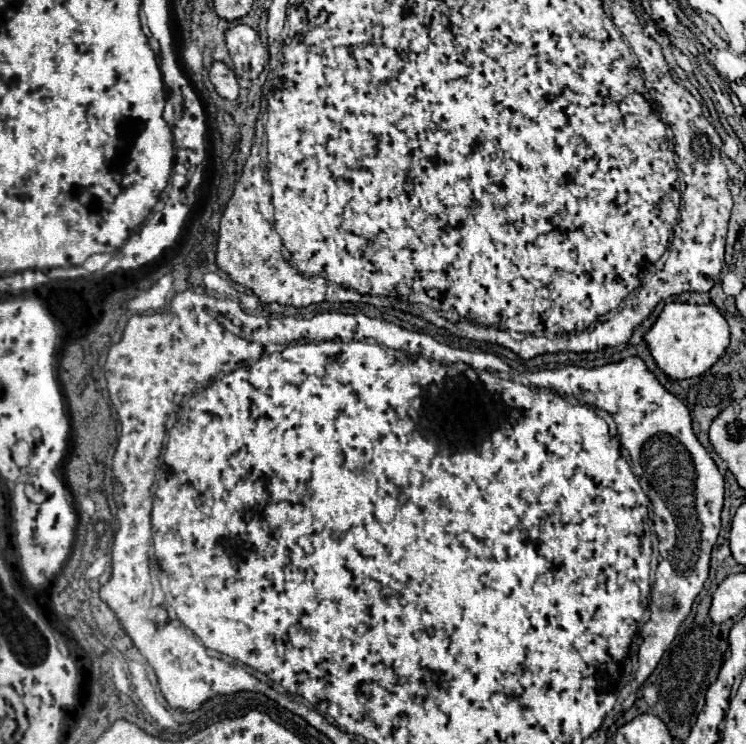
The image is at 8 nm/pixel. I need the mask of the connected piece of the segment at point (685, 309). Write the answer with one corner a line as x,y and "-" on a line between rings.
666,303
644,343
668,379
690,379
706,373
720,359
730,343
730,327
714,305

